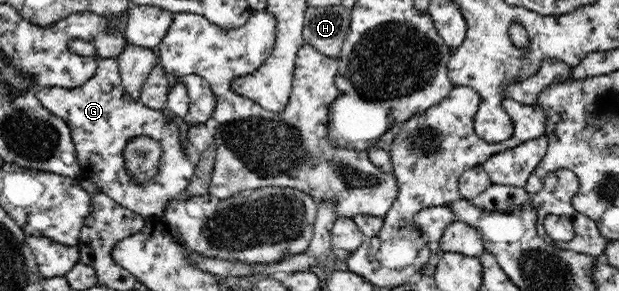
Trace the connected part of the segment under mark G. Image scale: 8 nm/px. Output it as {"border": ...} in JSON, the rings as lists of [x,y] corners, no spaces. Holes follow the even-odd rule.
{"border":[[[100,58],[97,63],[96,73],[80,87],[43,87],[35,95],[49,112],[68,124],[82,177],[95,183],[101,193],[144,218],[163,217],[168,202],[189,186],[196,165],[181,145],[177,124],[161,111],[147,108],[127,95],[121,85],[118,60]],[[136,136],[158,140],[162,148],[154,178],[145,180],[143,184],[134,182],[124,169],[124,148],[128,140]]]}

